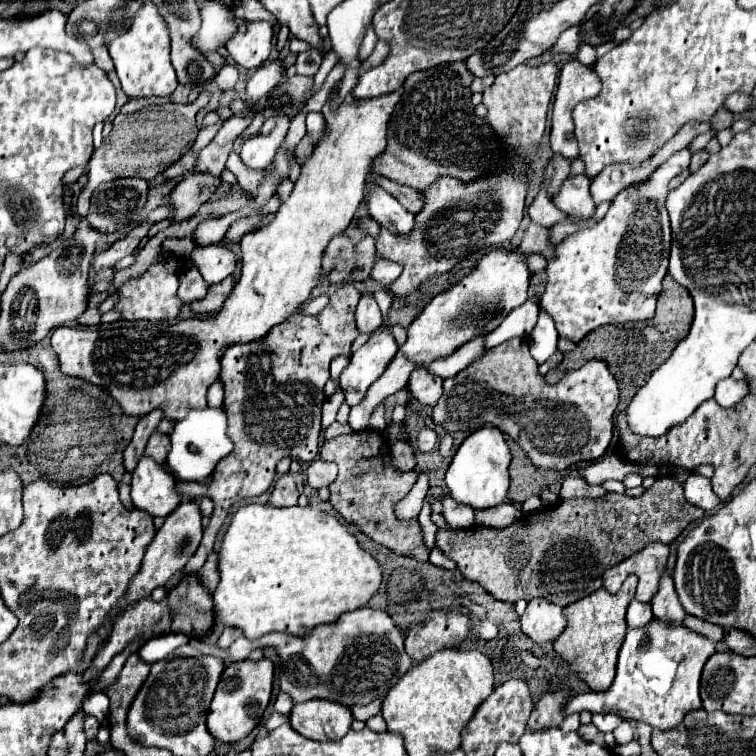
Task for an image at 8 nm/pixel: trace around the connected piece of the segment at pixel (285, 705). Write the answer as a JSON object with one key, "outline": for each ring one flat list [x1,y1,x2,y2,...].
{"outline":[[280,692,278,698,276,698,276,702,274,702,274,710,276,710,276,712,282,712,282,714,290,714,292,706,294,706,292,698,288,698,288,694]]}

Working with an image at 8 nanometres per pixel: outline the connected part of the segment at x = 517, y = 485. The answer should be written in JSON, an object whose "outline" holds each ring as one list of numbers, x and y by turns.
{"outline":[[508,438,508,446,512,450,510,490,508,490,510,502,524,502,526,498,538,494,544,486,550,486,552,482,564,478,564,472,534,466,526,452,512,438]]}

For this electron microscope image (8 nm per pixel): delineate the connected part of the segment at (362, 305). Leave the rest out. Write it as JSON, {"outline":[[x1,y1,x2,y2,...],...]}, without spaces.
{"outline":[[362,296,356,310,356,324,362,334,372,334,382,324,380,308,374,300,374,296]]}

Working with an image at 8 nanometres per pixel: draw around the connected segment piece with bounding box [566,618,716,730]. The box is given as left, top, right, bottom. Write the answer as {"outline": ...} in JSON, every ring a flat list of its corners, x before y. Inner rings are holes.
{"outline":[[654,618,652,622,648,622,648,626,628,628,624,644,622,644,620,654,618,654,618,670,616,670,616,678,614,678,612,686,606,692,576,694,574,698,570,698,570,702,566,706,566,714,582,712,582,710,616,712,622,718,642,720,642,722,650,724,652,728,670,730,672,726,682,722,682,718,688,710,694,710,694,708,702,706,702,702,700,702,700,674,702,674,702,668,704,668,706,660,714,652,716,652,716,646,710,638,706,638,698,632,692,632,684,624,672,624,672,622]]}

